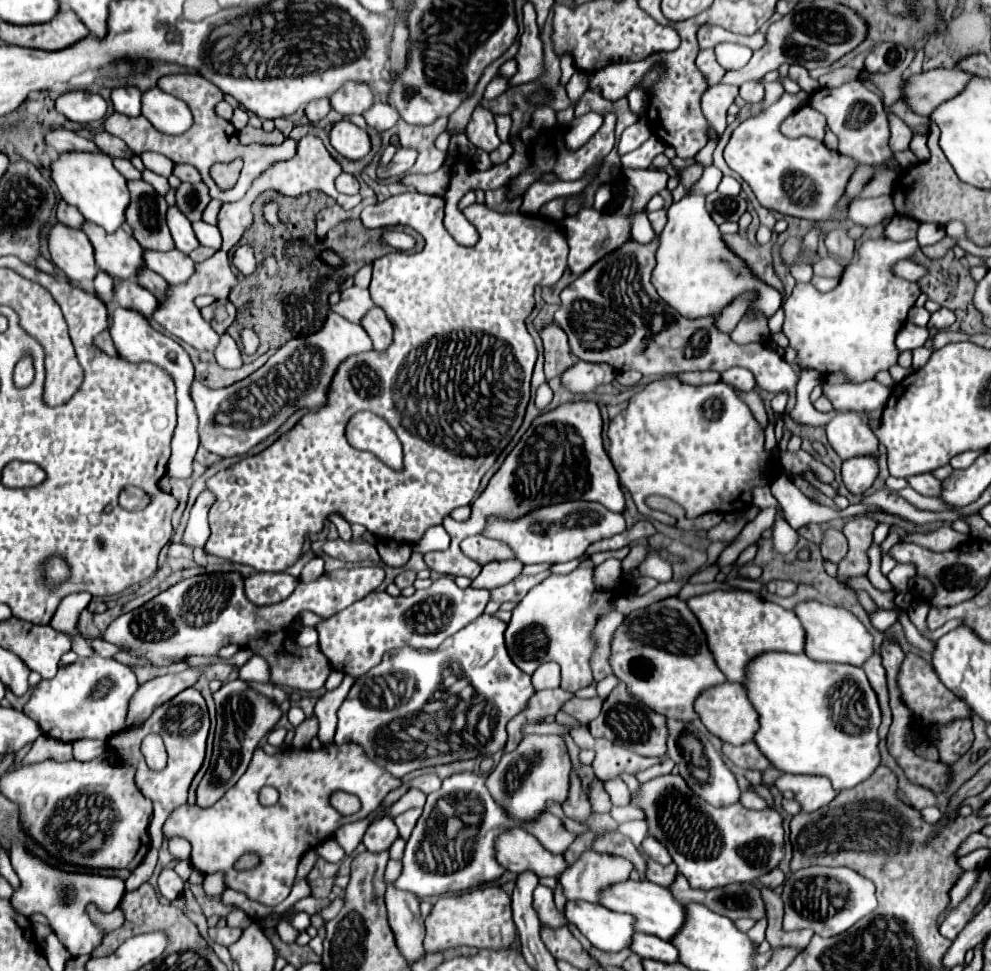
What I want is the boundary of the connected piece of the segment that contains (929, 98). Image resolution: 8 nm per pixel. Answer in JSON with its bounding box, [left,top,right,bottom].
[906,67,972,115]

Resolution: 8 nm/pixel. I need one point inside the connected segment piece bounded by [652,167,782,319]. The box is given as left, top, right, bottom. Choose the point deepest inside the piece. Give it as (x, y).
(696, 274)

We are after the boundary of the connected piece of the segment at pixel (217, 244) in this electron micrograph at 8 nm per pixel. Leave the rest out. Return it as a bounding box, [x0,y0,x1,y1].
[192,221,222,249]

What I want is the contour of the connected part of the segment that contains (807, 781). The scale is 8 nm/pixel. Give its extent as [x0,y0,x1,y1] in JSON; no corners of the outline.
[774,773,836,813]

